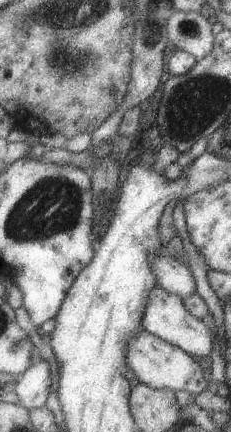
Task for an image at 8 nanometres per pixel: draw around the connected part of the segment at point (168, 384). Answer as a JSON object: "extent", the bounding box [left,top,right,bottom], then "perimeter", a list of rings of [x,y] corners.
{"extent":[125,329,208,398],"perimeter":[[[144,329],[139,330],[133,338],[129,338],[125,352],[127,352],[126,366],[131,369],[138,383],[144,383],[155,390],[187,392],[192,398],[208,387],[206,371],[189,354],[149,334]]]}

